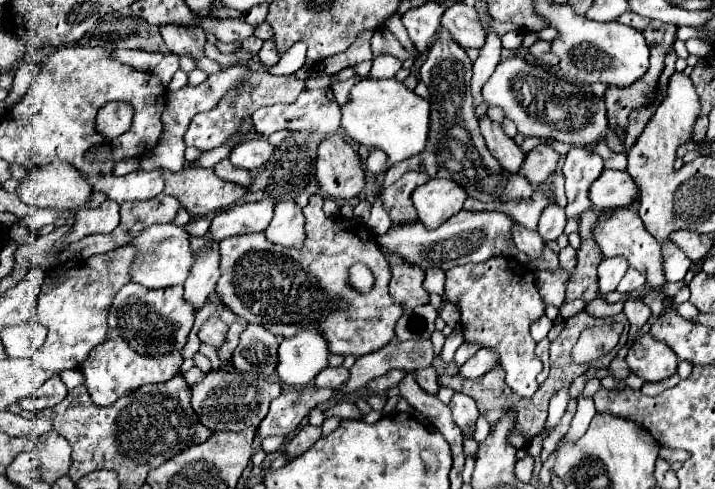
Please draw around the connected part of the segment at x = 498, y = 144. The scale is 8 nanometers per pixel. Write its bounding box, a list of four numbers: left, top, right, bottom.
[479,118,525,174]

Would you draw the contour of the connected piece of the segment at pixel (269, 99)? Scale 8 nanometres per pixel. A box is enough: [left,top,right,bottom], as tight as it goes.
[185,70,305,150]

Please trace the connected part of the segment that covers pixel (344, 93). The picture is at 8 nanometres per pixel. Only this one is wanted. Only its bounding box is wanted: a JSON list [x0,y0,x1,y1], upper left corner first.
[331,76,361,104]

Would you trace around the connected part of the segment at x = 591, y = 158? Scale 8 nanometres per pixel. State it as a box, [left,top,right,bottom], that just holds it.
[563,148,603,218]

